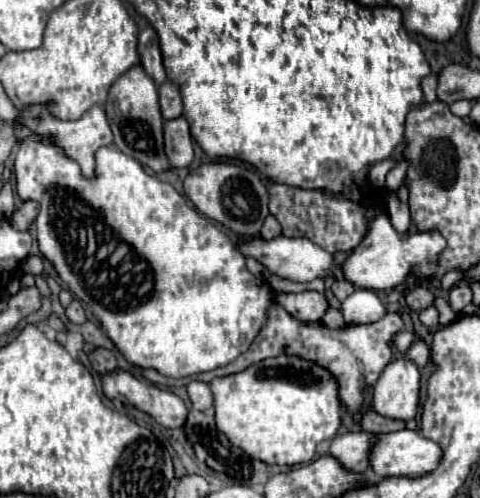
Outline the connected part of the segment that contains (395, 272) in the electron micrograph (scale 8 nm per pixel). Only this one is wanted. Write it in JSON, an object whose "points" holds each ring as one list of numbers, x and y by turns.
{"points":[[385,214,377,216,371,226,367,236,361,240,361,244,347,254,345,262,341,264,341,272,347,282,359,286,359,288,369,288,369,290,391,290,397,284,409,276,411,266,417,266,417,278,433,278,435,268,437,268,437,256,445,248,443,236,433,230,433,232,415,232,415,234,399,234,389,218]]}

